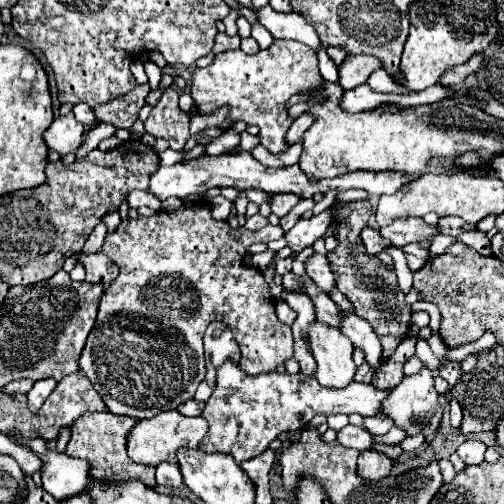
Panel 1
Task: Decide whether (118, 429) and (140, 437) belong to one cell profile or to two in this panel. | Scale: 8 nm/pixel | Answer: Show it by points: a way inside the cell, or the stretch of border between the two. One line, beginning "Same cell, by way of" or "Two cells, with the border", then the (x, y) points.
Two cells, with the border (139, 420), (138, 425), (132, 429), (127, 438), (128, 457), (136, 463), (155, 468)

